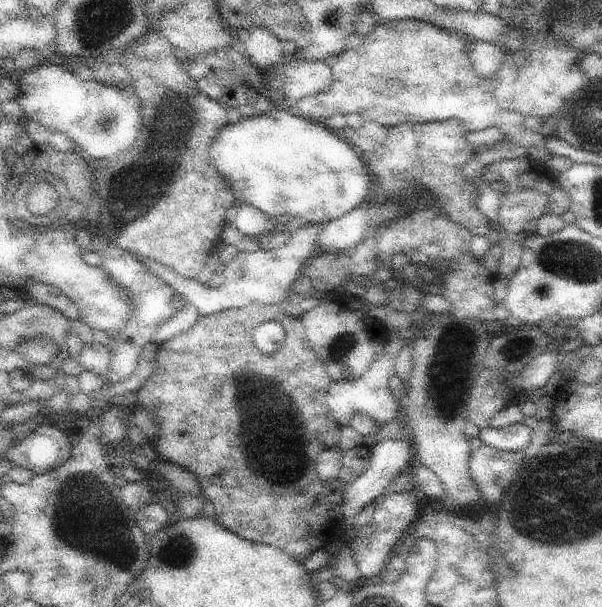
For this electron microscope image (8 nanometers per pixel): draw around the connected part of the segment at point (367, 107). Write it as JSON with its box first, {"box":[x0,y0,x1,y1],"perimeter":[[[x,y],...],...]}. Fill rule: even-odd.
{"box":[294,21,500,133],"perimeter":[[[378,21],[374,31],[364,39],[358,49],[346,49],[342,51],[342,55],[338,55],[338,61],[330,69],[334,77],[332,85],[314,97],[300,99],[294,105],[294,113],[322,125],[336,113],[344,117],[348,113],[356,113],[364,121],[380,123],[386,129],[404,123],[416,125],[458,119],[464,123],[468,133],[484,131],[488,129],[488,125],[498,125],[500,107],[494,101],[496,81],[482,79],[474,73],[468,53],[470,43],[472,41],[464,35],[448,33],[446,29],[438,29],[424,21]]]}

